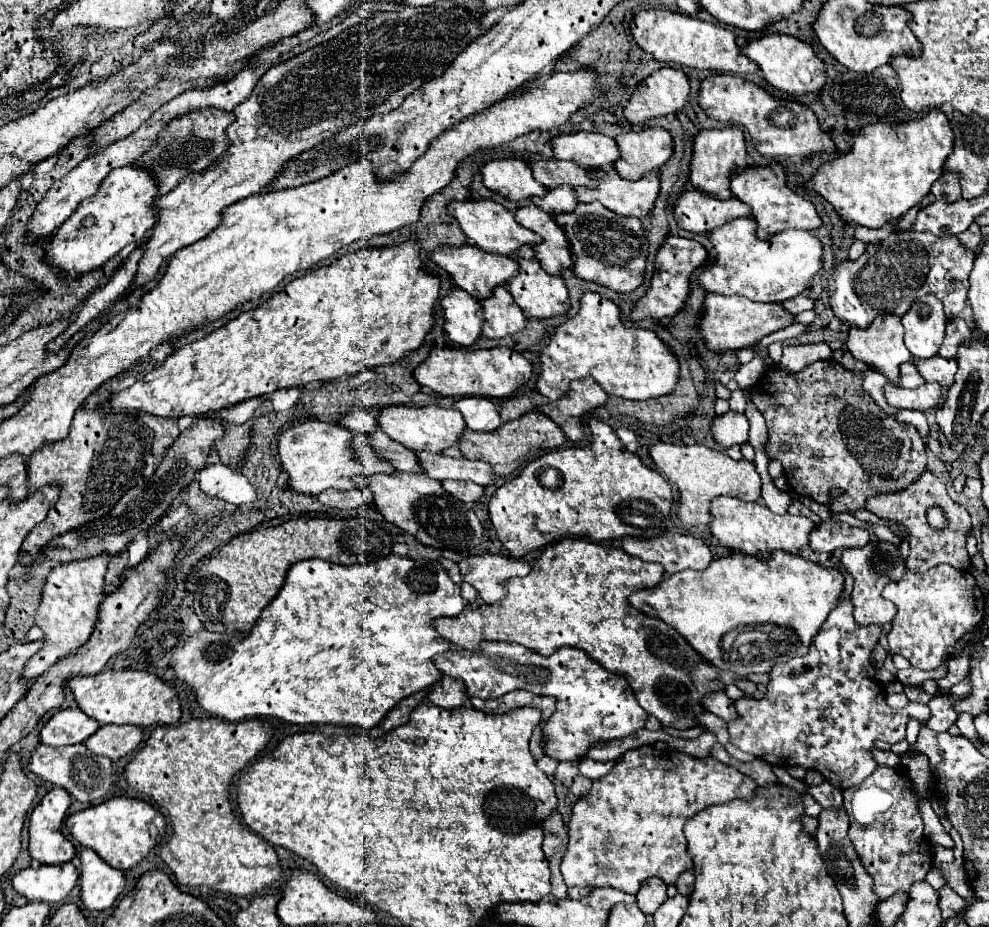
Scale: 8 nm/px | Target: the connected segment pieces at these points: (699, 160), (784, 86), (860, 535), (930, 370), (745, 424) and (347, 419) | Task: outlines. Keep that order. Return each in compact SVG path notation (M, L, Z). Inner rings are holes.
M714 128L714 130L700 130L698 136L694 138L694 156L690 164L690 182L694 188L726 200L732 198L730 192L730 178L736 170L748 168L746 160L746 142L744 134L738 128Z
M768 34L760 40L750 42L742 52L754 60L760 70L764 72L764 78L778 90L788 94L806 94L806 92L820 92L826 84L826 64L814 54L812 46L808 42L802 42L800 38L786 36L786 34Z
M826 520L820 522L810 534L810 548L820 552L834 552L836 548L862 548L870 542L870 534L864 528L852 528L844 522Z
M934 356L930 360L912 360L918 372L926 382L938 382L942 388L950 388L954 384L954 374L958 370L956 360L946 360L942 356Z
M728 412L716 415L710 430L718 444L728 448L734 444L744 444L748 440L749 422L744 413Z
M364 410L350 412L348 416L344 416L344 418L340 420L340 424L342 424L344 428L350 428L350 430L356 432L356 434L372 434L372 430L378 428L378 420L376 420L372 414L364 412Z

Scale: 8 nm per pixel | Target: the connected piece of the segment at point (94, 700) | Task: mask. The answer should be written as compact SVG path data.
M104 670L92 676L74 676L68 680L78 706L100 724L134 724L140 728L176 724L182 718L176 690L152 672L142 670Z

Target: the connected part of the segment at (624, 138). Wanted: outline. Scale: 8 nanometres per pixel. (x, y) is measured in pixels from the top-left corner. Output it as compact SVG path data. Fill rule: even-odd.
M648 126L616 136L616 142L622 158L614 164L614 168L626 180L636 180L652 170L660 170L674 154L672 136L660 126Z

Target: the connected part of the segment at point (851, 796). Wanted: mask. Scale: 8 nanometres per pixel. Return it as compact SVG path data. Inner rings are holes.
M880 766L860 786L848 788L842 794L850 818L850 840L864 868L874 878L874 892L880 898L886 898L898 890L910 890L914 882L924 880L934 862L930 844L924 838L924 824L916 808L916 796L902 788L902 768Z

